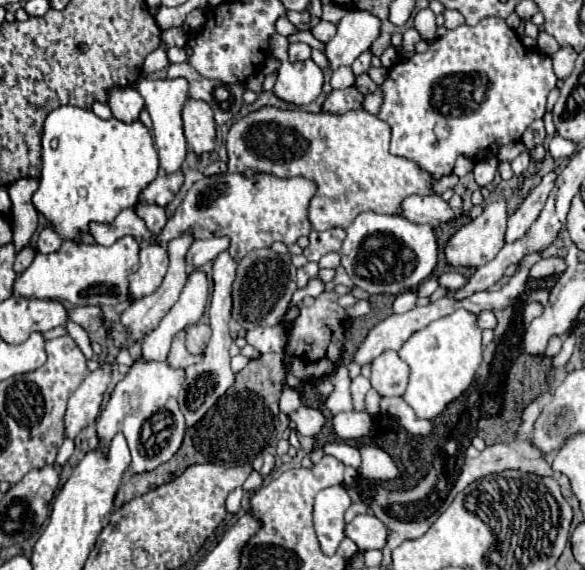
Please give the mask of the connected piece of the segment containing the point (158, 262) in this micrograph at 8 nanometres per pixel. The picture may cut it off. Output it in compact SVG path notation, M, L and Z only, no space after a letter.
M148 245L140 249L140 269L128 277L130 301L138 301L158 289L166 275L168 253L162 245Z

